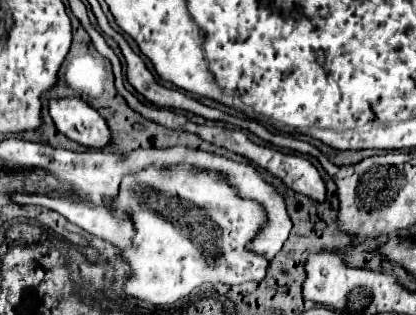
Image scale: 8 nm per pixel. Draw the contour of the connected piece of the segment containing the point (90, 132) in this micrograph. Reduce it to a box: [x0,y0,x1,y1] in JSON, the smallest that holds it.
[49,99,111,149]

